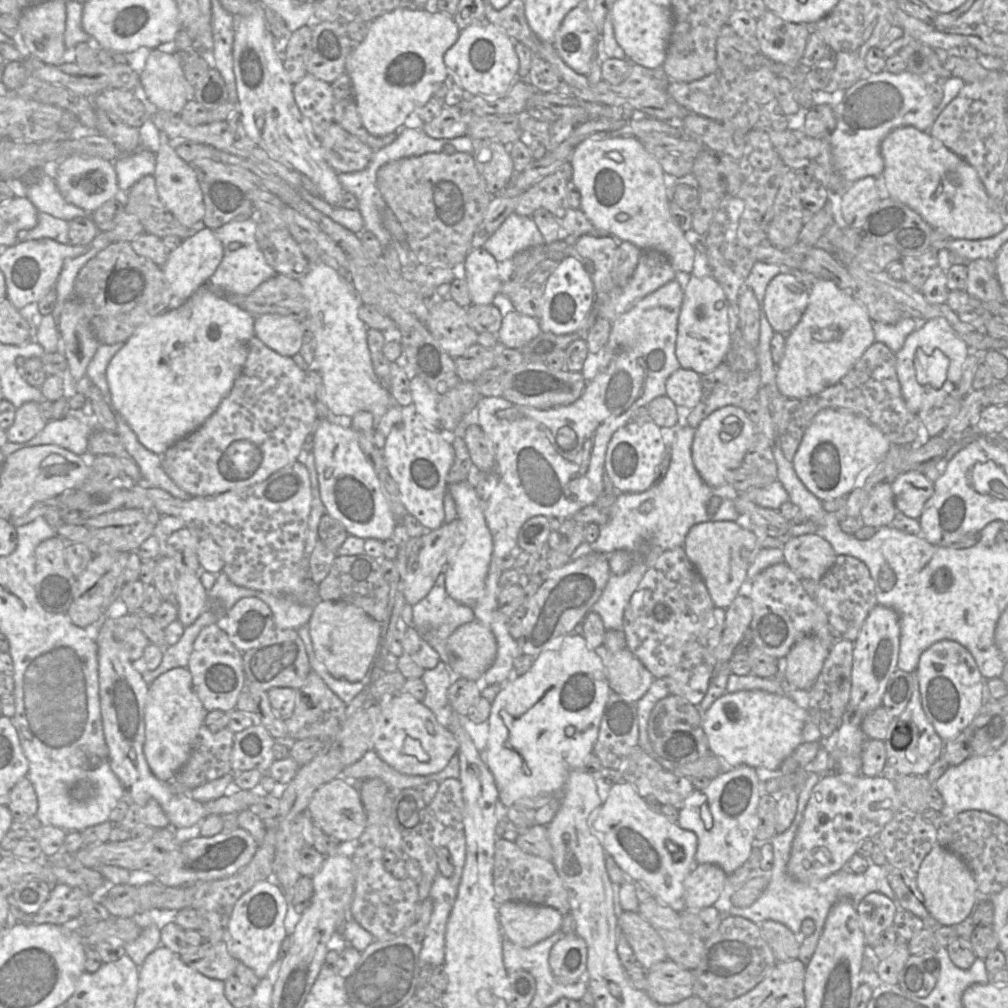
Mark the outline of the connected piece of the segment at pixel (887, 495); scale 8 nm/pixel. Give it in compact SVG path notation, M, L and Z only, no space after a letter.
M883 481L873 488L861 509L860 519L866 526L881 528L890 526L896 512L891 483Z

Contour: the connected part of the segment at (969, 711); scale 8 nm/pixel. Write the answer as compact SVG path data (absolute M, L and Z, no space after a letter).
M940 640L920 656L915 670L923 711L944 740L955 738L968 727L982 706L984 678L971 653L953 640Z

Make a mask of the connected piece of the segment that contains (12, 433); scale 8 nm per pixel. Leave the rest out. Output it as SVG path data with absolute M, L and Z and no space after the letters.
M28 401L15 411L13 424L5 431L9 442L23 443L31 440L47 424L40 415L39 403Z

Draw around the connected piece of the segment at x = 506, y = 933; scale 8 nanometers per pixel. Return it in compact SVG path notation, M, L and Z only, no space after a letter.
M521 901L498 905L503 937L521 947L530 947L561 929L563 916L556 909Z

